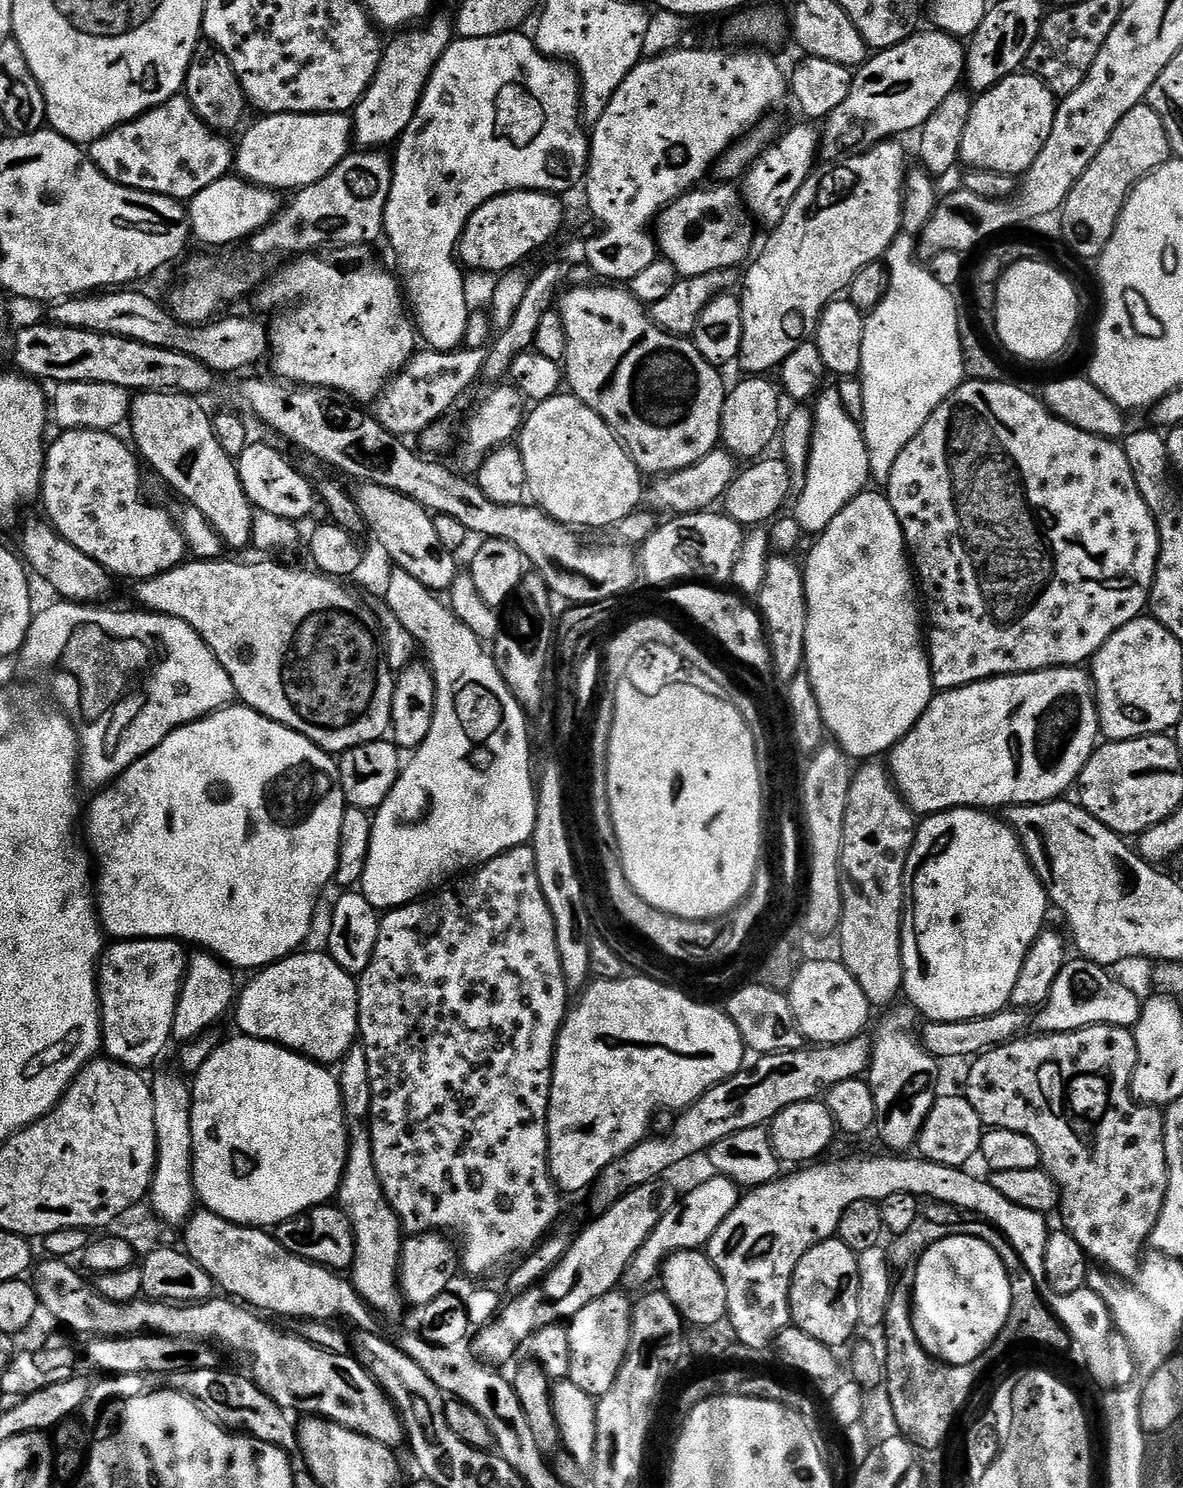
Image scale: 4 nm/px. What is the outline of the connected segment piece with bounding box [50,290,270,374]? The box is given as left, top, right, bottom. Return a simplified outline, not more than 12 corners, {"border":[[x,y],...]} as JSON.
{"border":[[136,290],[53,303],[51,323],[180,351],[217,374],[269,355],[248,316],[184,324]]}

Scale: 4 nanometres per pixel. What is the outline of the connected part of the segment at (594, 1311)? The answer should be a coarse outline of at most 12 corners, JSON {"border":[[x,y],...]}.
{"border":[[617,1290],[567,1325],[568,1380],[593,1398],[628,1357],[633,1301]]}

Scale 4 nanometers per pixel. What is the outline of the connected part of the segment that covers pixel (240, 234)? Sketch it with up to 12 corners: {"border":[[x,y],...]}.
{"border":[[229,174],[187,201],[193,237],[247,241],[282,207],[281,193]]}

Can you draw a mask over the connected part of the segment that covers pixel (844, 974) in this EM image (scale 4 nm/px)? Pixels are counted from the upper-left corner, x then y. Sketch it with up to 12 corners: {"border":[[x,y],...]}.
{"border":[[836,958],[805,959],[786,995],[816,1046],[863,1037],[874,1015]]}

